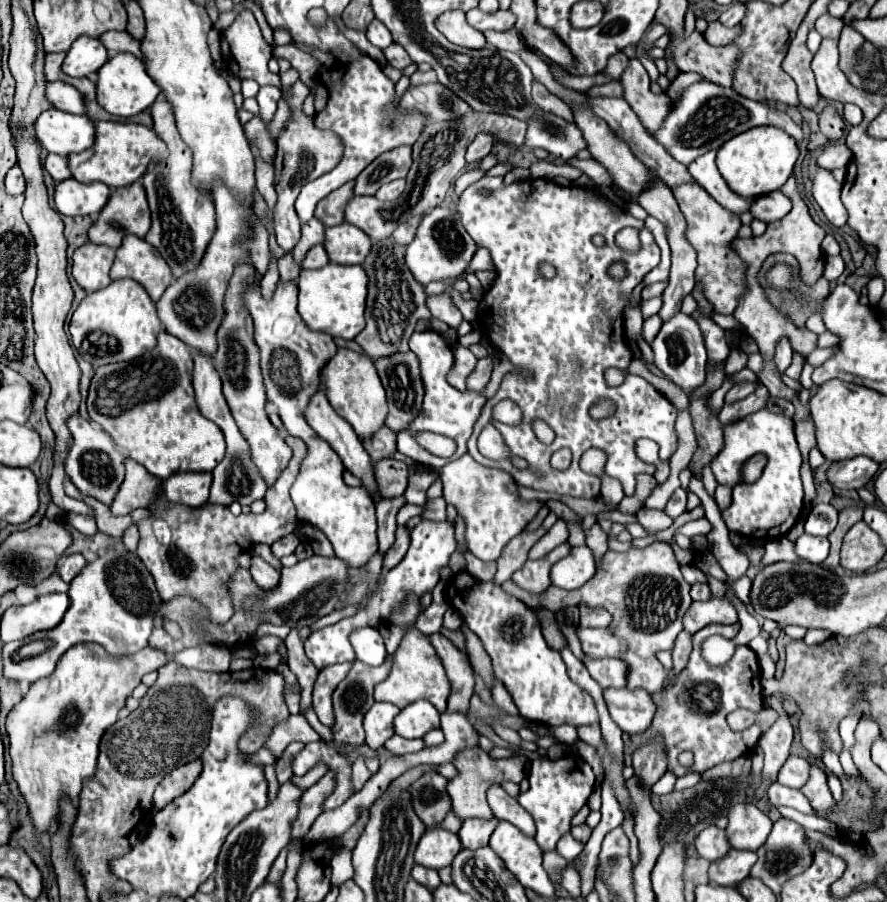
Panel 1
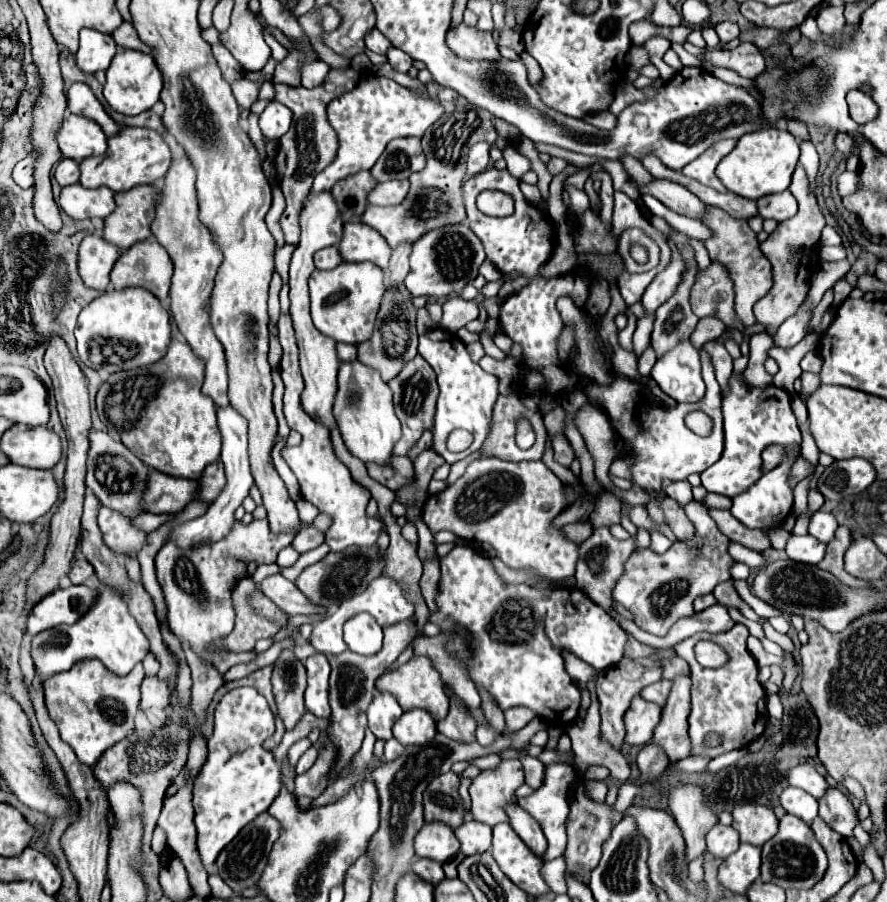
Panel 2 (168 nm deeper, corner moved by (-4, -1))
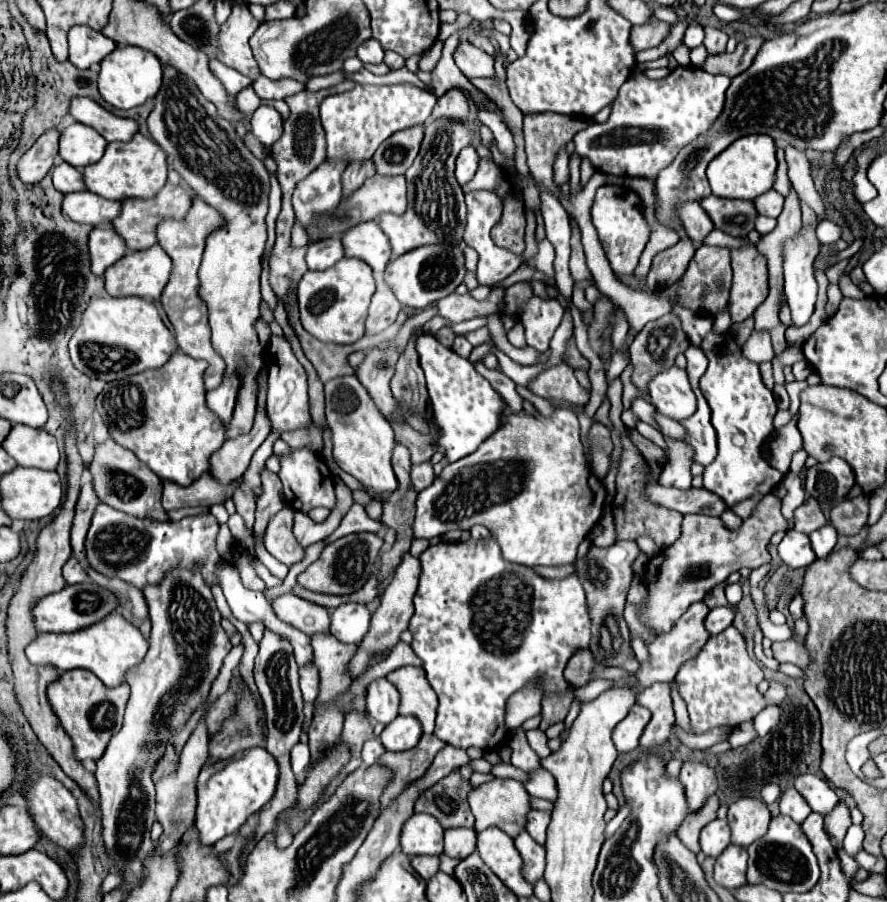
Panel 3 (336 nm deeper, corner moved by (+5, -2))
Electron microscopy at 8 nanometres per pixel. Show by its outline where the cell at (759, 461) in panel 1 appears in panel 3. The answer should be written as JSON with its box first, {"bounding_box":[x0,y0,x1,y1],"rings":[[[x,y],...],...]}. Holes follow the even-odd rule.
{"bounding_box":[769,419,803,475],"rings":[[[795,419],[791,423],[787,423],[785,427],[781,427],[775,437],[773,437],[773,443],[769,447],[769,465],[773,465],[777,471],[781,471],[783,475],[789,471],[789,465],[791,465],[791,457],[795,451],[799,451],[803,447],[803,441],[801,441],[801,433],[797,429],[797,423]]]}

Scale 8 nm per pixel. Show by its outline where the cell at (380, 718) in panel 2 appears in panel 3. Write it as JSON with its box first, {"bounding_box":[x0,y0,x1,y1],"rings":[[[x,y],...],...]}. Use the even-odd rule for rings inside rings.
{"bounding_box":[367,679,399,723],"rings":[[[377,679],[367,689],[367,715],[377,723],[391,723],[399,713],[399,693],[387,679]]]}

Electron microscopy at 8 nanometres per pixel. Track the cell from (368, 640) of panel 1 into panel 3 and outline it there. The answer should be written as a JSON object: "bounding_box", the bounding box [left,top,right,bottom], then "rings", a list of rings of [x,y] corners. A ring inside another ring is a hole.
{"bounding_box":[331,603,371,645],"rings":[[[343,603],[331,615],[331,635],[345,645],[359,645],[369,631],[371,611],[361,603]]]}

